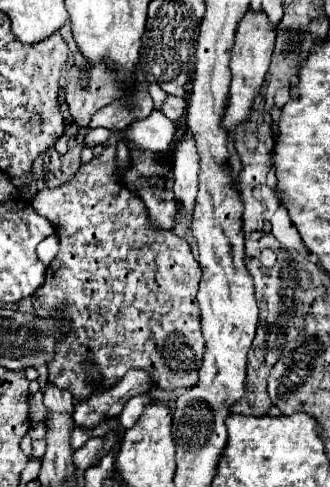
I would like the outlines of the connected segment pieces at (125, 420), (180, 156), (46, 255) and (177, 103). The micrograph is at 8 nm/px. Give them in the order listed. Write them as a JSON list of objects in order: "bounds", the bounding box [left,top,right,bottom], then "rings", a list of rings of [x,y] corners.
[{"bounds":[118,394,152,428],"rings":[[[140,394],[140,396],[130,398],[130,400],[126,402],[126,406],[124,406],[120,418],[118,418],[120,424],[122,424],[124,428],[132,428],[132,426],[136,424],[138,416],[142,414],[142,410],[146,408],[146,404],[150,404],[150,402],[152,402],[152,400],[150,400],[148,394]]]},{"bounds":[172,136,198,212],"rings":[[[184,136],[172,148],[172,170],[174,170],[174,194],[180,202],[180,212],[194,212],[198,192],[198,152],[192,136]]]},{"bounds":[36,234,58,266],"rings":[[[56,234],[50,236],[50,238],[46,238],[46,240],[38,246],[36,254],[38,254],[38,258],[48,266],[48,264],[54,260],[54,256],[58,254],[58,238],[56,238]]]},{"bounds":[162,96,186,120],"rings":[[[166,96],[166,100],[162,102],[162,114],[168,116],[170,120],[178,120],[184,114],[186,108],[186,100],[184,98],[176,98],[176,96]]]}]

